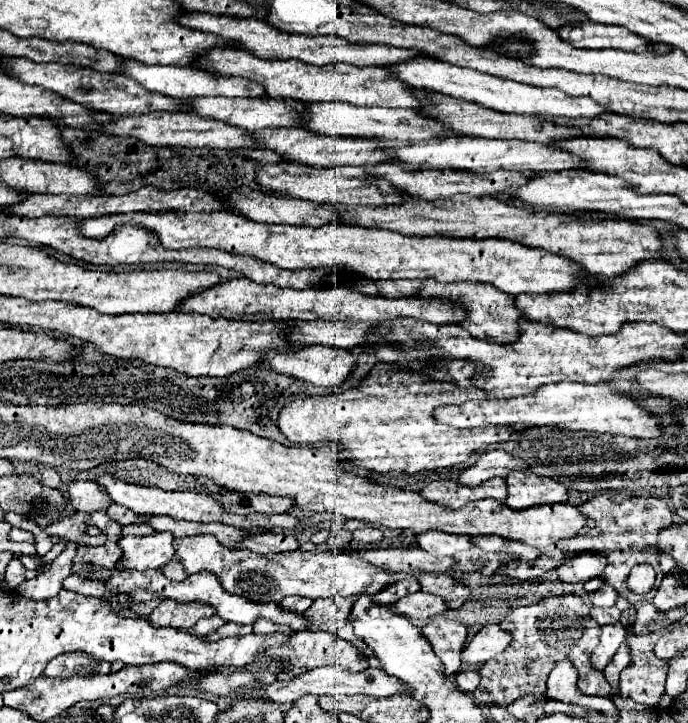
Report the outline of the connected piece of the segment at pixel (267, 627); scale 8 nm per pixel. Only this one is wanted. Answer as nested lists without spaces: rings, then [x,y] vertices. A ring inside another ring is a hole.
[[[257,620],[257,624],[253,626],[255,634],[271,634],[271,632],[291,632],[291,628],[277,628],[277,624],[269,622],[269,620]]]

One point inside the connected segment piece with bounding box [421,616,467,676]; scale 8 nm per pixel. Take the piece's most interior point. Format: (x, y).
(447, 637)

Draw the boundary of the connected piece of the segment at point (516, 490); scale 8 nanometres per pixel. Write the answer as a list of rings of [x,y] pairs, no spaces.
[[[513,472],[507,476],[507,486],[509,486],[507,506],[513,510],[525,510],[531,506],[569,500],[569,490],[561,482],[537,474]]]

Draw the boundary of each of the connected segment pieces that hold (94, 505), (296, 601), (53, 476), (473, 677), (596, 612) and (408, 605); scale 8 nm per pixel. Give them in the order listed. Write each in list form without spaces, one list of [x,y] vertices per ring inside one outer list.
[[[77,480],[69,484],[69,500],[79,512],[105,512],[113,500],[93,480]]]
[[[293,598],[293,600],[291,600],[291,604],[285,604],[285,602],[281,602],[281,604],[283,604],[283,608],[285,608],[285,610],[305,612],[305,610],[313,604],[313,600],[309,600],[309,598]]]
[[[45,468],[45,470],[41,472],[41,482],[47,484],[47,486],[51,486],[51,488],[57,488],[57,490],[63,486],[59,474],[57,474],[53,468]]]
[[[463,670],[455,676],[455,682],[463,692],[473,692],[481,682],[481,674],[477,670]]]
[[[593,608],[591,610],[591,618],[597,622],[597,624],[615,624],[615,622],[619,622],[619,616],[621,616],[621,612],[619,612],[619,608]]]
[[[415,592],[415,594],[409,594],[409,596],[401,598],[399,602],[395,602],[391,606],[391,610],[395,610],[401,616],[415,618],[415,620],[429,620],[447,608],[445,608],[445,602],[441,596]]]

